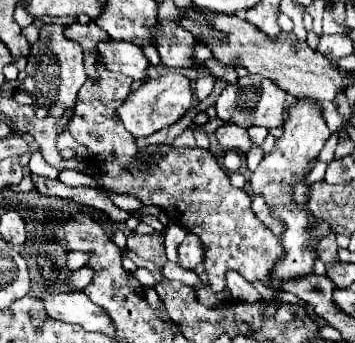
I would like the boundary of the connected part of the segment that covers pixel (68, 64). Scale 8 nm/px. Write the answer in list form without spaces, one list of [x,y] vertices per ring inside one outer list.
[[[40,34],[38,42],[32,44],[32,54],[30,54],[28,66],[26,66],[26,80],[22,84],[26,94],[32,96],[34,104],[46,106],[50,110],[50,114],[56,118],[60,118],[66,110],[74,110],[76,94],[78,94],[80,86],[86,82],[86,72],[84,72],[82,60],[84,60],[82,48],[76,42],[68,42],[64,36],[60,36],[60,40],[50,42],[46,36]]]

